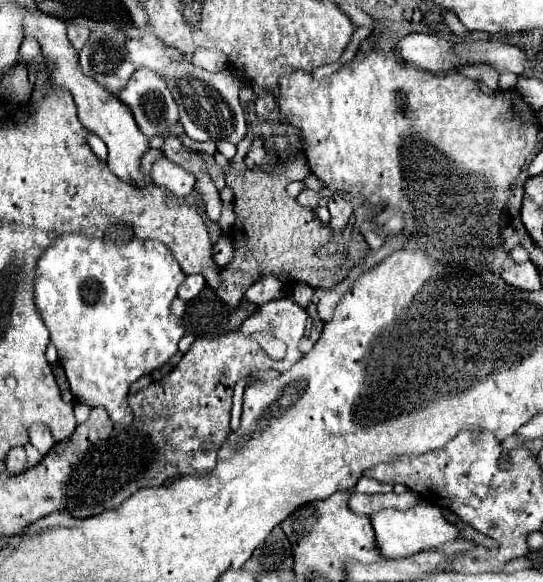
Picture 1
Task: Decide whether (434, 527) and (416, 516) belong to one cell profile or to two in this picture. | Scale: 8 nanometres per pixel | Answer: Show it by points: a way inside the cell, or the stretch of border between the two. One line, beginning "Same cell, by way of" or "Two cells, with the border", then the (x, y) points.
Same cell, by way of (425, 522)

